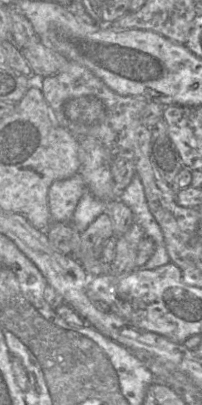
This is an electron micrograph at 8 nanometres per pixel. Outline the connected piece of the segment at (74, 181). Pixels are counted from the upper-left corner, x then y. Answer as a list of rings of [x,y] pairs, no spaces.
[[[80,173],[53,182],[48,191],[51,222],[70,223],[85,191],[86,186]]]

